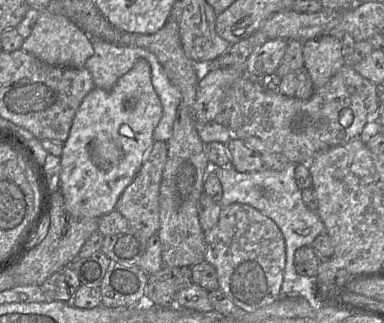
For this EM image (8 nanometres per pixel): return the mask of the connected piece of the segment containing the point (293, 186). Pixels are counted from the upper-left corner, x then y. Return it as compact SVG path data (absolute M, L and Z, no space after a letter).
M296 164L289 165L282 171L262 170L241 173L232 166L211 166L222 185L221 208L234 203L249 205L275 222L285 241L285 268L280 294L286 296L292 292L299 275L294 266L295 251L300 247L311 246L315 238L325 233L325 226L315 211L308 209L302 199L302 190L295 180Z

